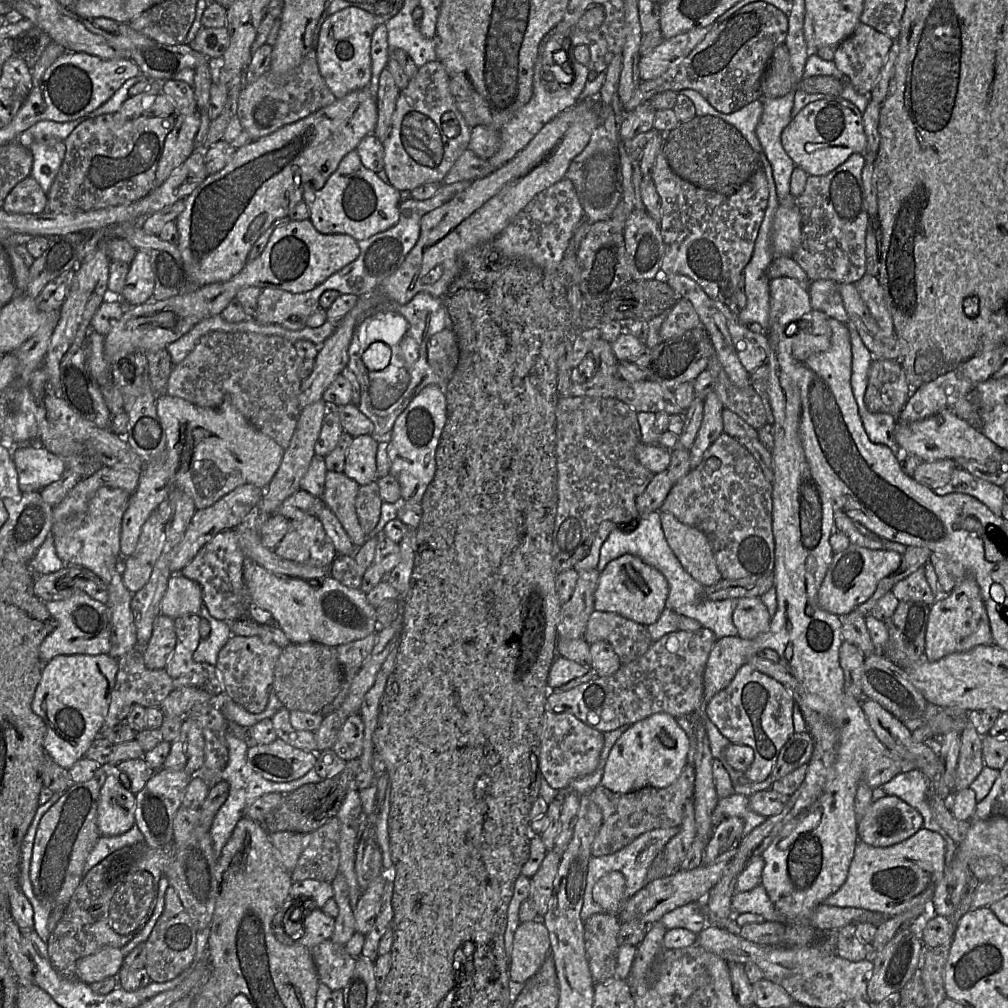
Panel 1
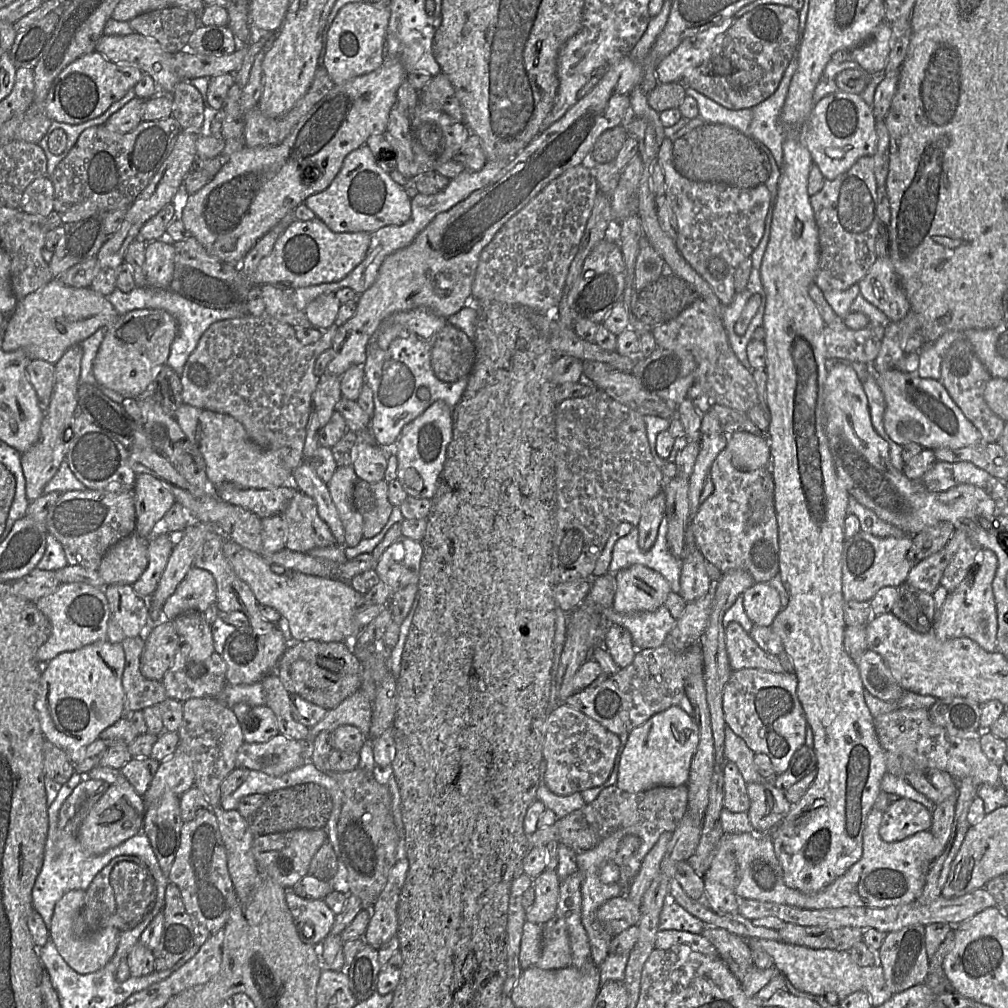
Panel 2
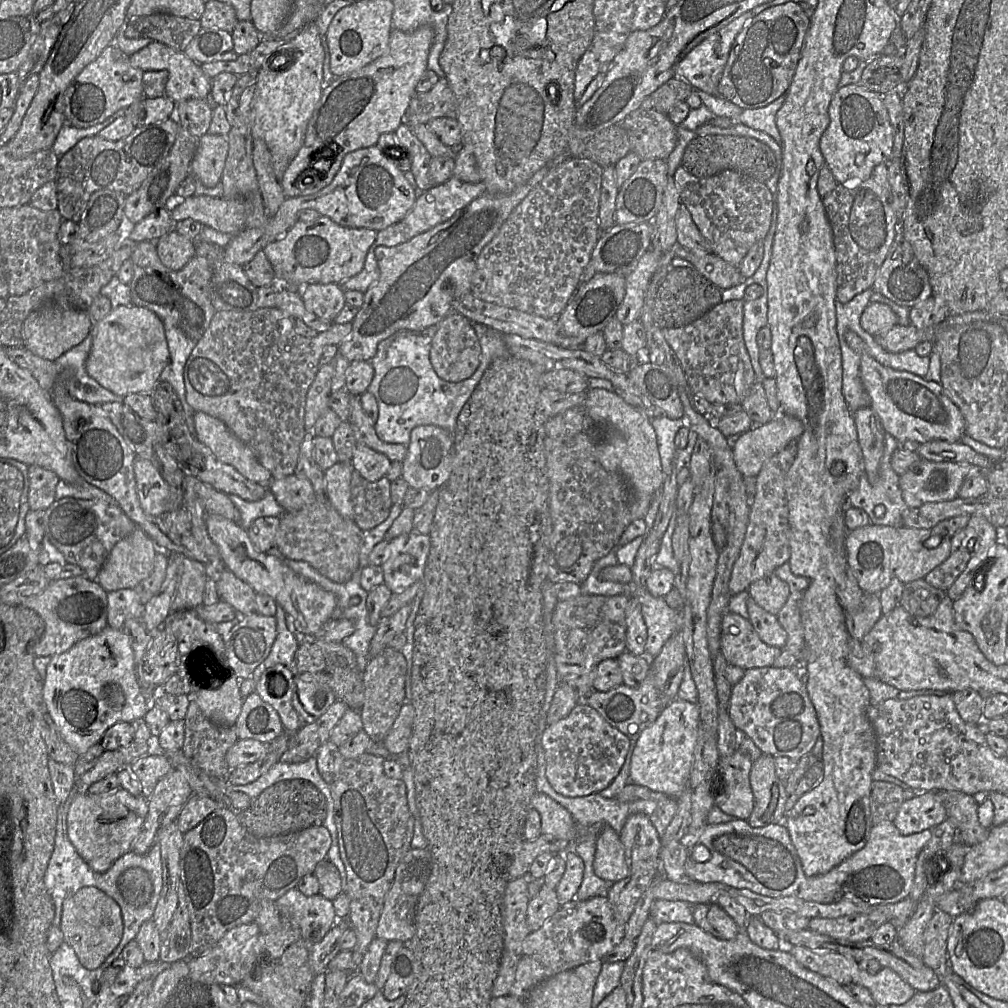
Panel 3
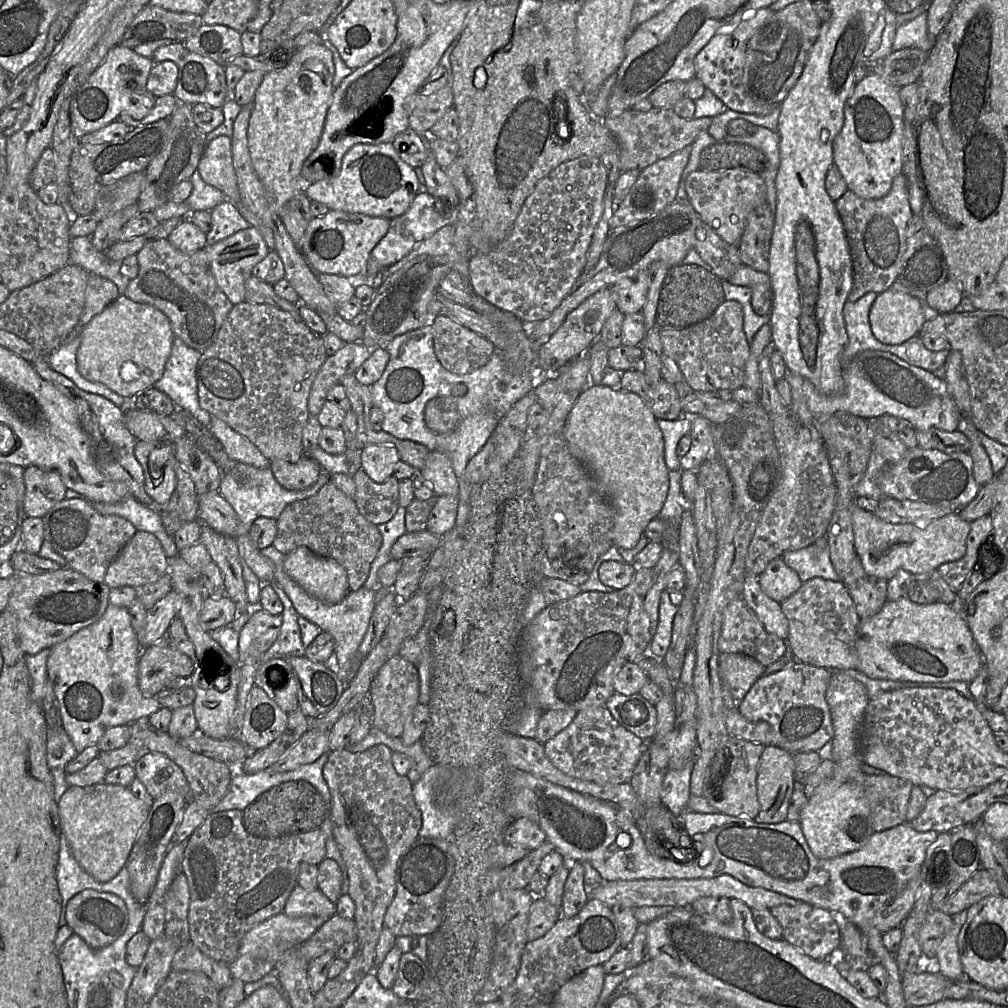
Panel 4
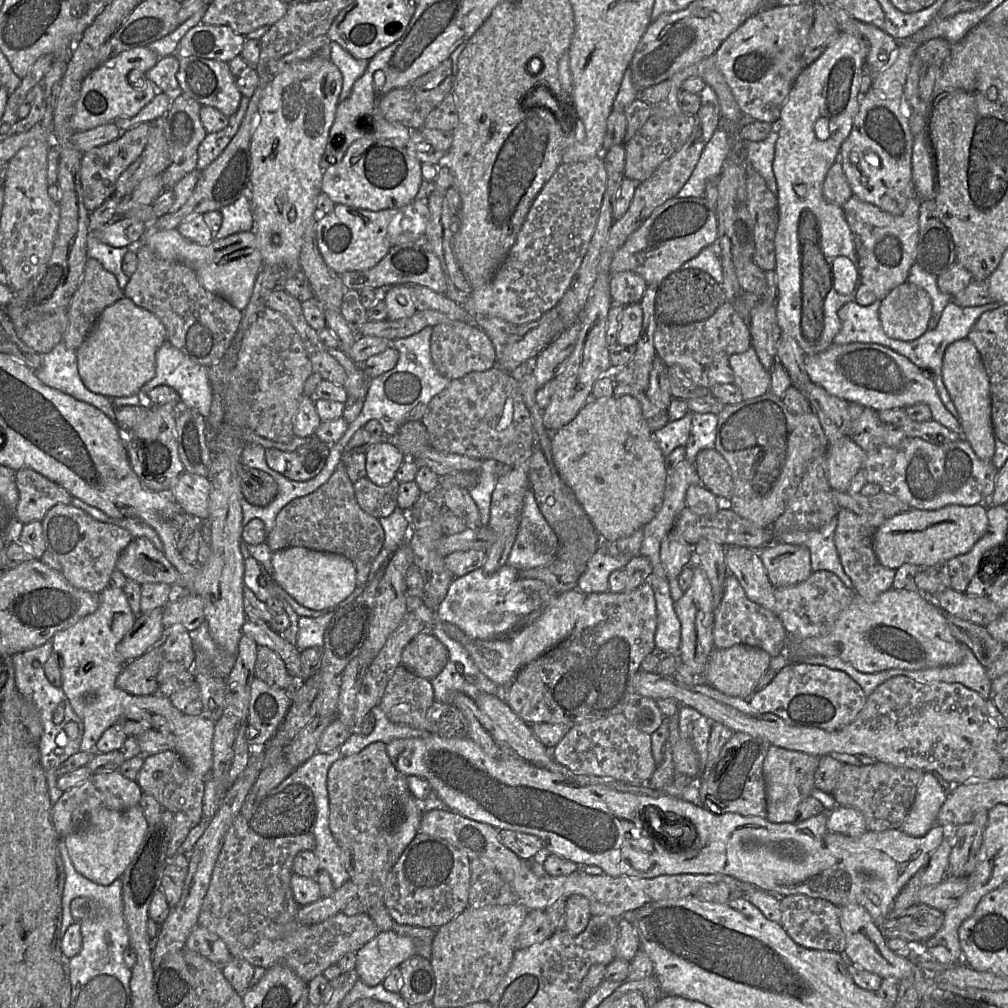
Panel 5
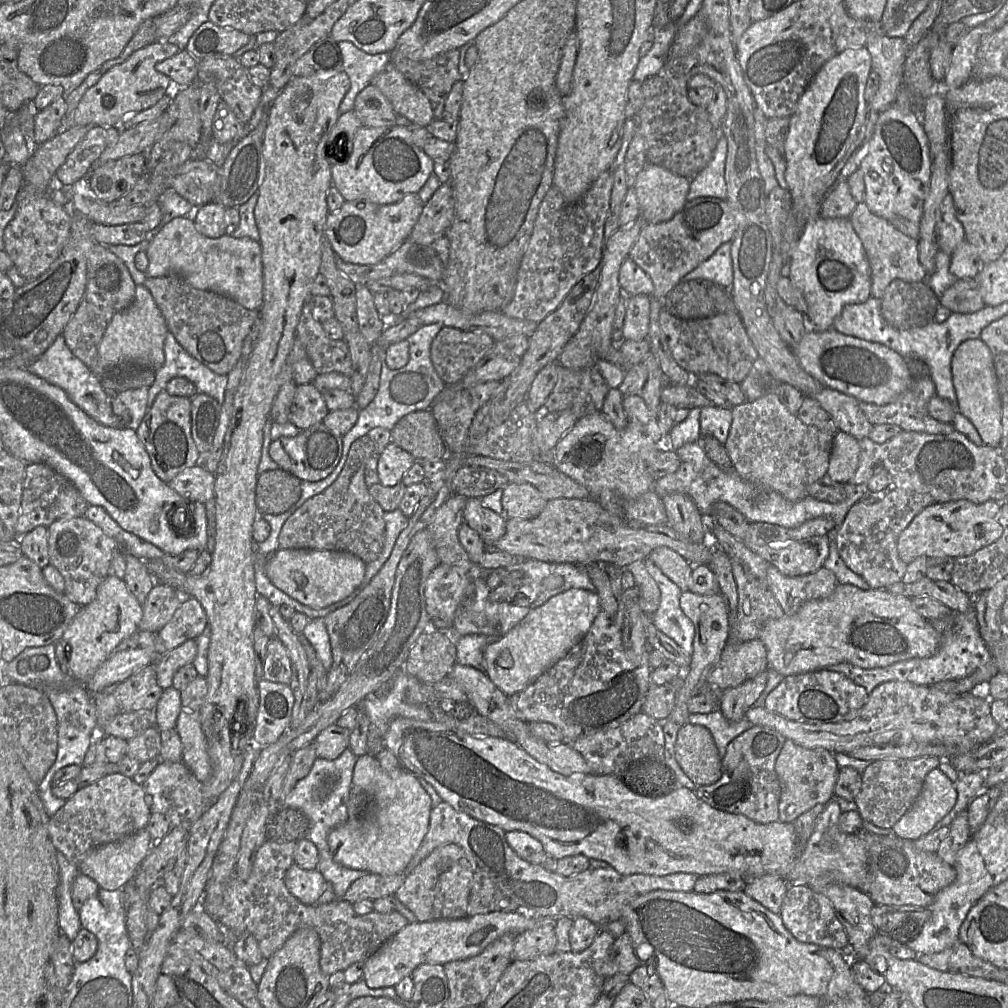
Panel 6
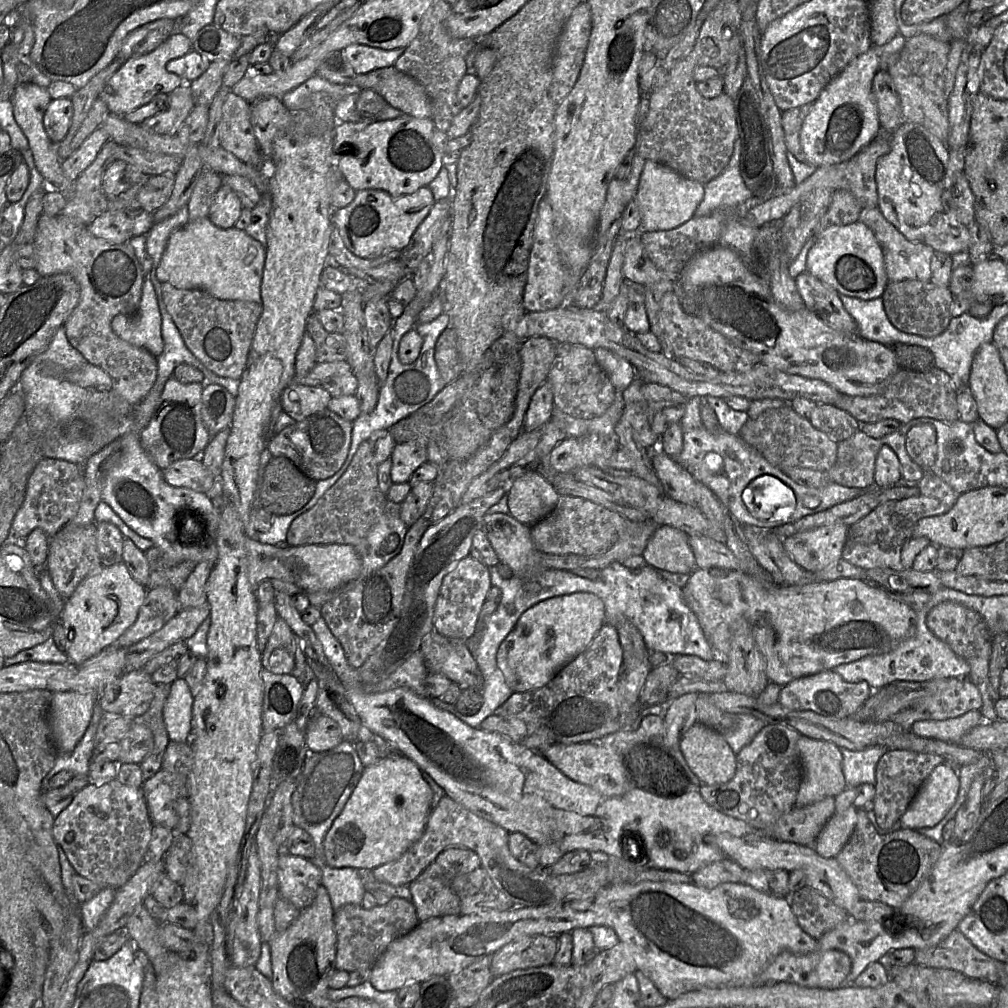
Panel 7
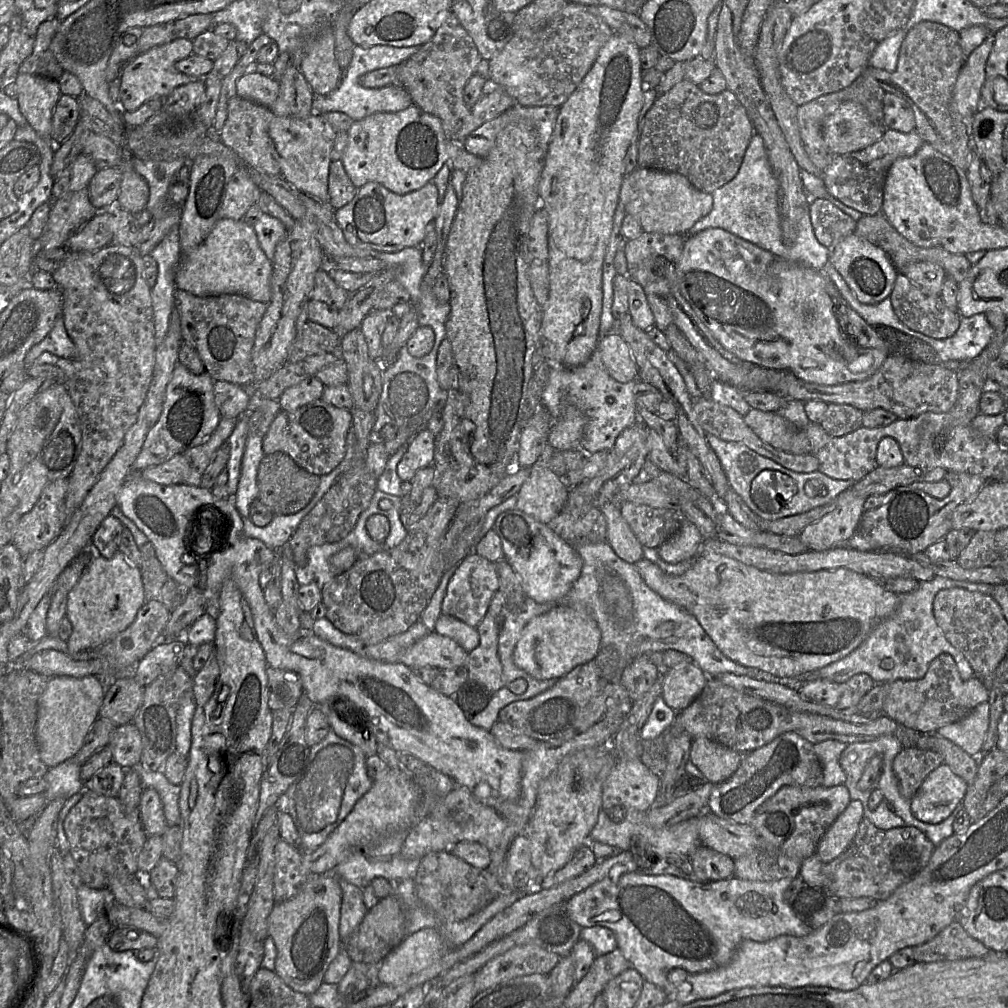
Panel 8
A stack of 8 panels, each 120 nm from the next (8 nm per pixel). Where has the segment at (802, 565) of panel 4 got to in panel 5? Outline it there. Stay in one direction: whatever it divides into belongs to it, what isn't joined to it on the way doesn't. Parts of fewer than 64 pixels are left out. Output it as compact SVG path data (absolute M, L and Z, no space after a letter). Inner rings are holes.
M837 516L818 530L793 531L779 534L778 541L805 546L810 551L812 572L830 571L834 573L848 589L853 589L852 581L845 573L835 547Z

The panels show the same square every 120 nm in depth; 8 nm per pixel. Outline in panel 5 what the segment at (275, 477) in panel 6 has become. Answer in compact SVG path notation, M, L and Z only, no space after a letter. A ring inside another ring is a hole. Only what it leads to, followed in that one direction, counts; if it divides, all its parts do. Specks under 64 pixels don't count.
M240 466L240 487L244 498L256 506L269 505L278 494L278 484L265 471Z

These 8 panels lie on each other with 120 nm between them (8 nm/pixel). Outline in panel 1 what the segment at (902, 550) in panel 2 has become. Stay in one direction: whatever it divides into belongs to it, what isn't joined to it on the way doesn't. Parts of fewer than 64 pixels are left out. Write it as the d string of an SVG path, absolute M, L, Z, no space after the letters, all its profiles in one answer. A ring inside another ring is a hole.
M850 544L845 550L834 554L826 576L817 595L819 608L837 616L844 616L866 602L875 592L878 583L895 572L901 564L902 555L895 551L872 550Z

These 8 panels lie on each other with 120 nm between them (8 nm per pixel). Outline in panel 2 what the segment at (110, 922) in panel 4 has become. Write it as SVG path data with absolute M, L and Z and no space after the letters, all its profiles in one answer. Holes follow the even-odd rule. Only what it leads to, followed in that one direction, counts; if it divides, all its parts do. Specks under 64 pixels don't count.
M71 890L63 895L55 905L49 934L50 941L66 963L79 974L89 974L103 968L115 954L120 936L119 930L113 926L88 932L80 915L84 903L85 890Z

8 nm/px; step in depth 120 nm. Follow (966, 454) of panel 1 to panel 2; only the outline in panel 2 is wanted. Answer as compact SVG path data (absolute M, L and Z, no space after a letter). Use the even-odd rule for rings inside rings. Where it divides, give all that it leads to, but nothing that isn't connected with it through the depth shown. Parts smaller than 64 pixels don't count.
M890 370L875 375L885 399L884 429L898 445L917 443L924 449L958 449L983 444L982 436L952 400L940 381Z

